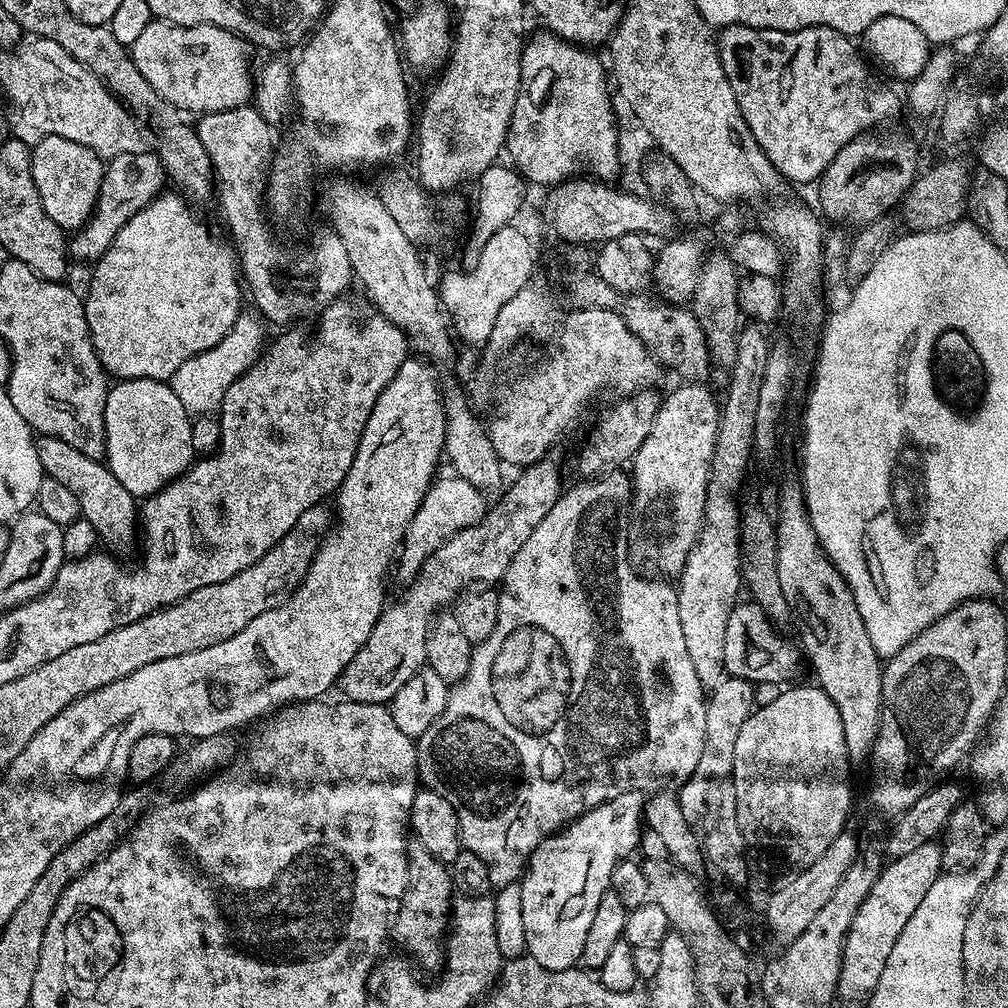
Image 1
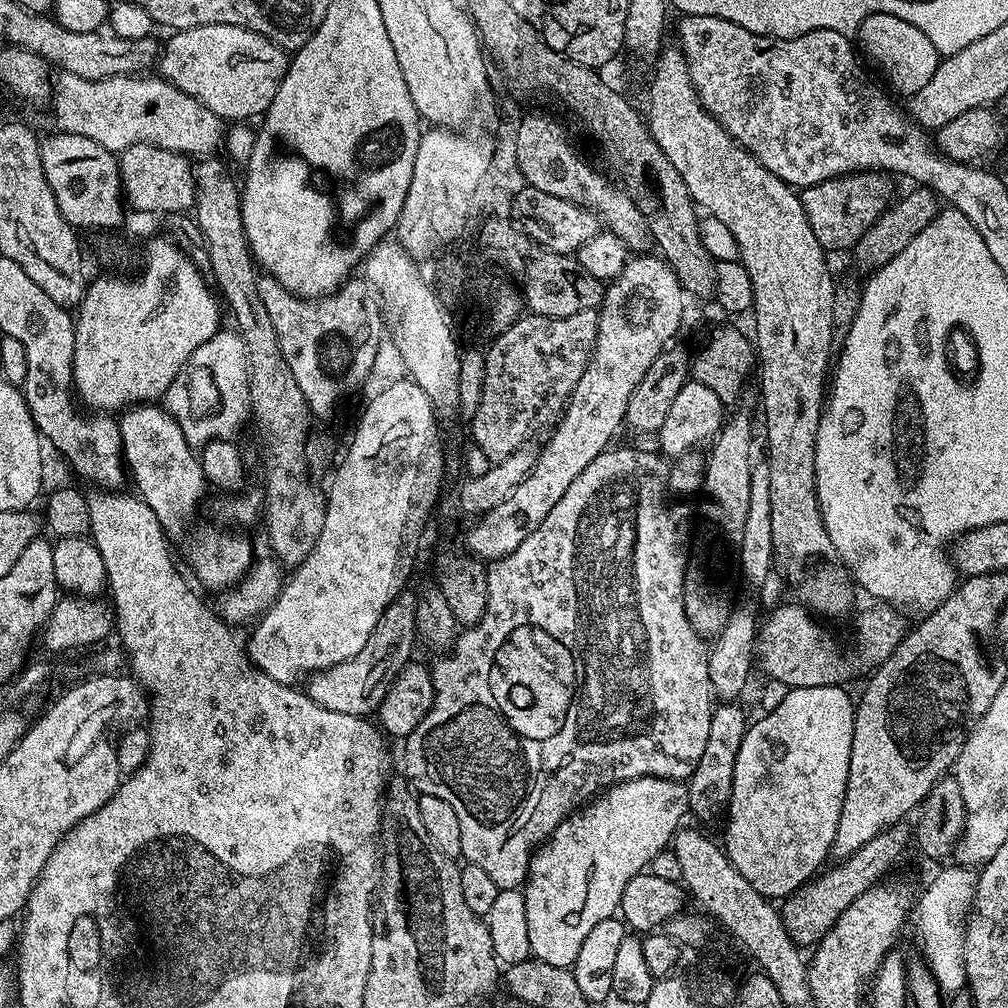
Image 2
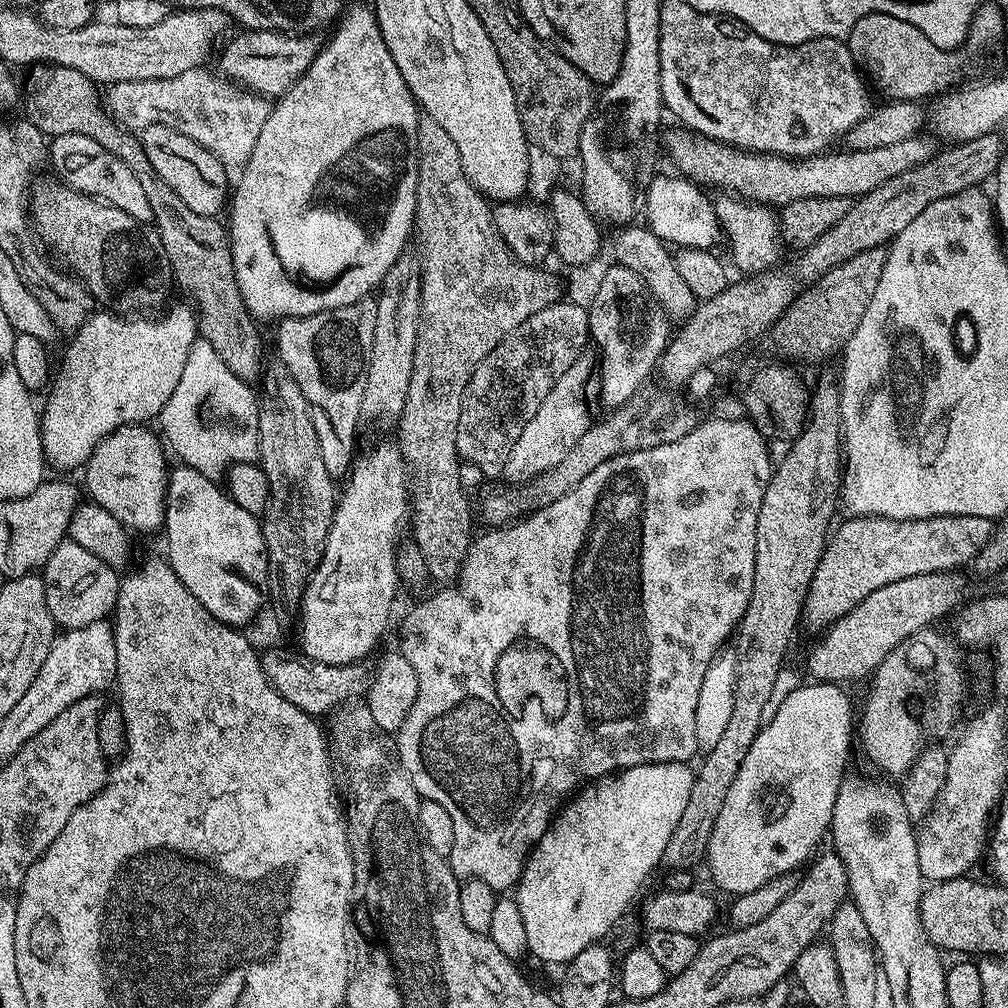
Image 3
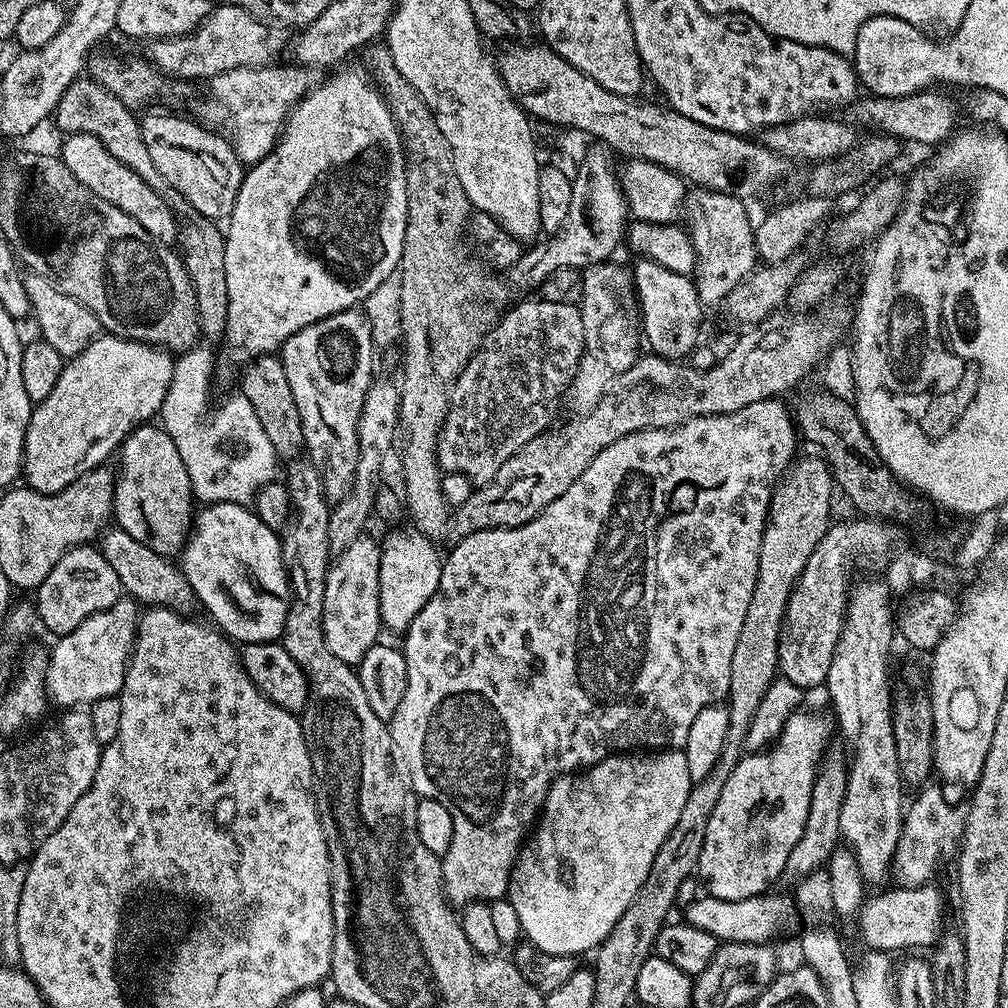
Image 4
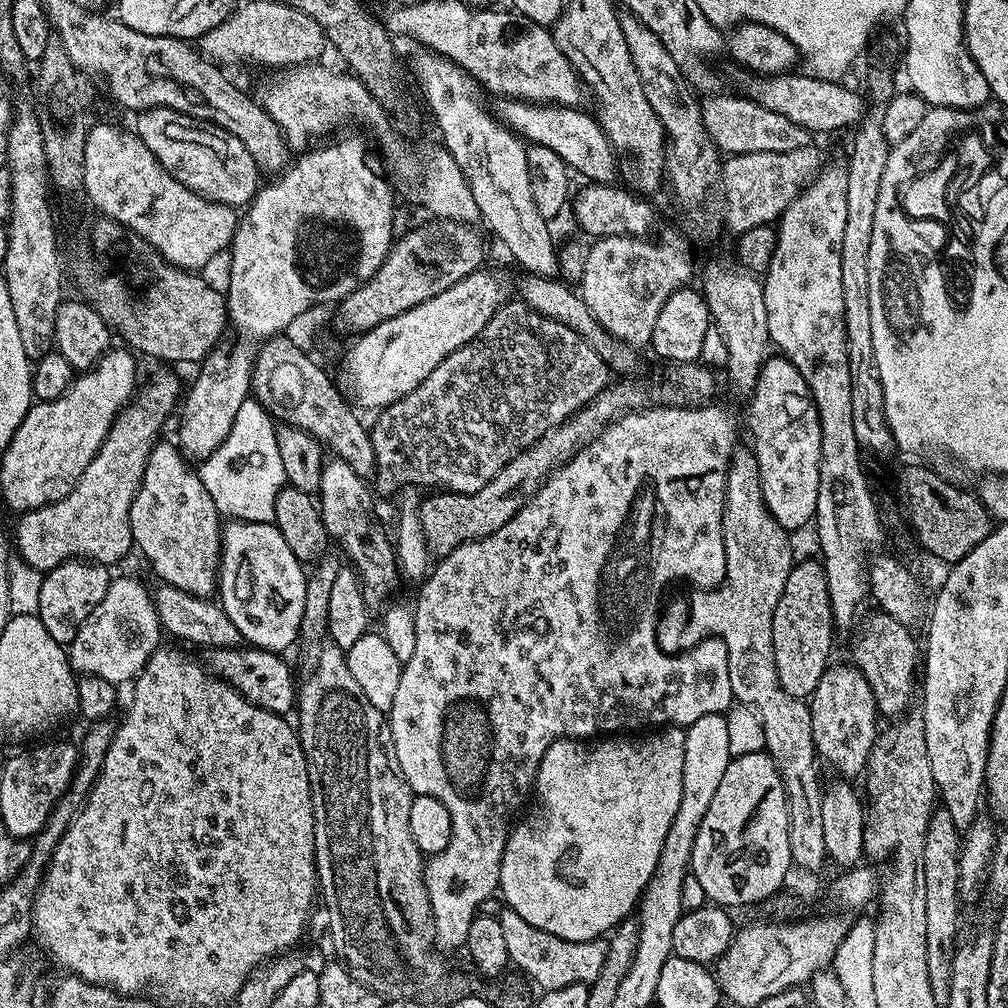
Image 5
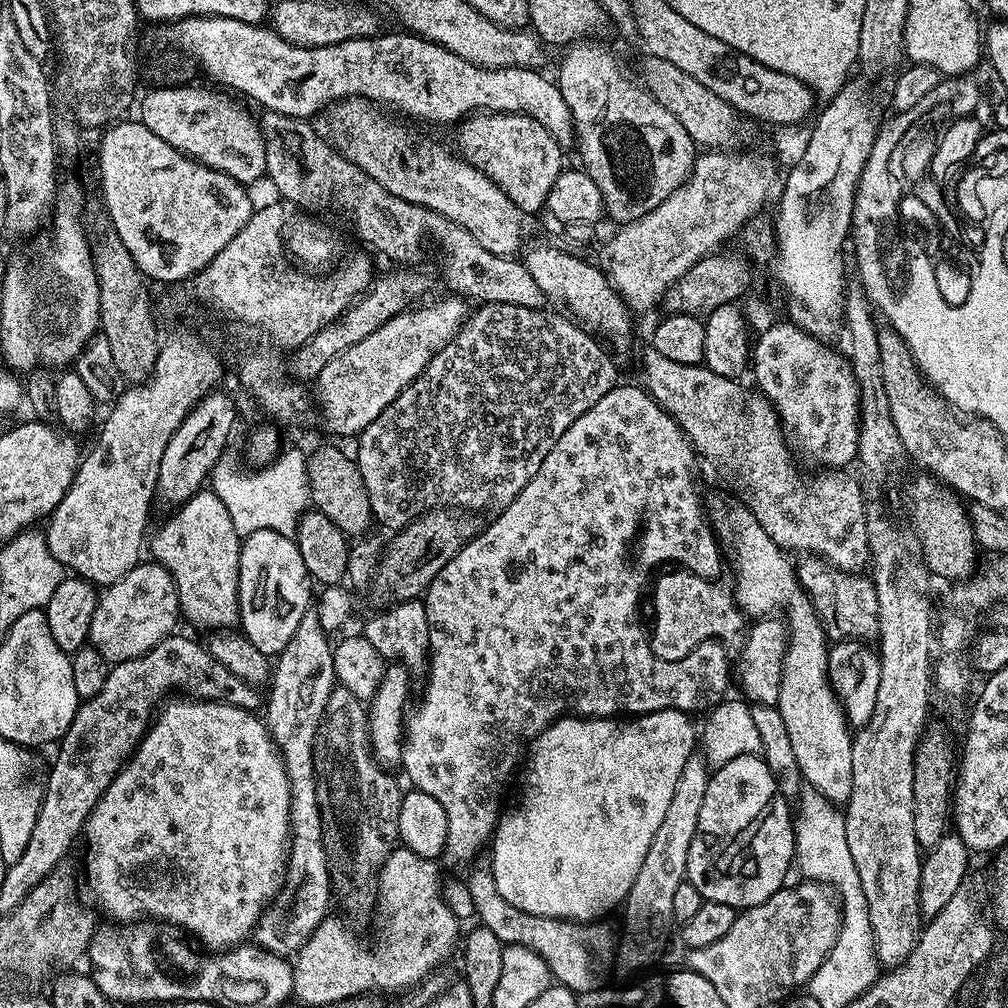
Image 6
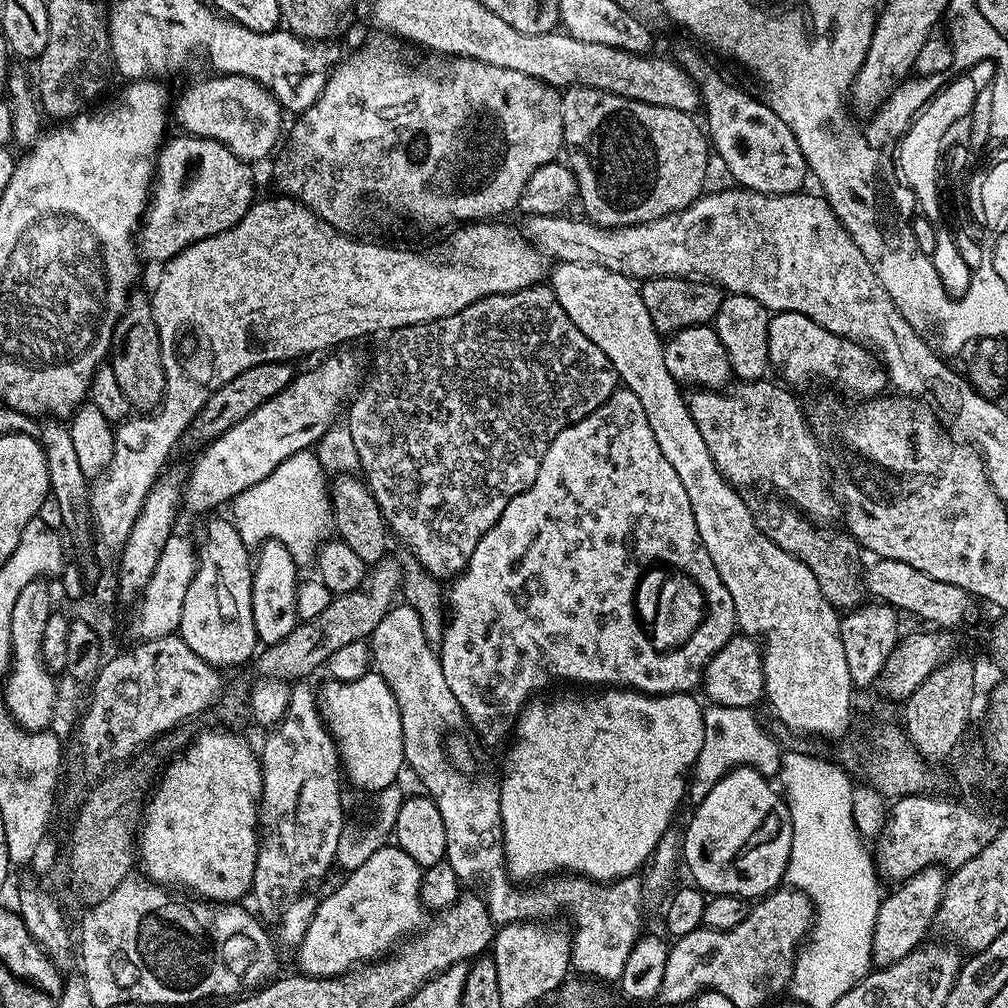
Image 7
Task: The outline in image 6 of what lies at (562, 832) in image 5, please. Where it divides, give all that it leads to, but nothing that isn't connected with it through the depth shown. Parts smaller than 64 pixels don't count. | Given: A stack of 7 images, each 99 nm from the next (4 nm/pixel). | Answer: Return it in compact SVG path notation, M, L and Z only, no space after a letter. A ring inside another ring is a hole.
M667 708L666 710L658 710L657 712L645 712L643 714L633 715L631 718L613 718L610 716L578 716L575 714L565 714L559 720L553 720L546 730L542 730L535 740L531 741L530 751L526 756L526 767L524 772L524 793L520 796L520 801L513 806L512 809L505 811L501 815L500 821L496 823L496 831L490 841L490 852L492 848L492 864L490 863L490 871L494 878L494 886L498 886L498 892L502 894L502 898L510 902L511 905L519 908L520 911L526 911L528 914L548 915L559 919L576 920L579 922L599 921L601 918L607 917L607 912L612 912L621 907L624 899L630 894L630 886L634 886L634 878L638 878L638 870L642 870L642 862L646 859L646 850L650 850L650 842L654 842L654 834L658 834L658 826L662 826L662 818L666 818L666 810L670 806L670 798L674 798L674 786L678 786L678 778L682 778L682 766L686 766L686 762L698 748L698 724L696 724L689 713L682 710L674 710Z

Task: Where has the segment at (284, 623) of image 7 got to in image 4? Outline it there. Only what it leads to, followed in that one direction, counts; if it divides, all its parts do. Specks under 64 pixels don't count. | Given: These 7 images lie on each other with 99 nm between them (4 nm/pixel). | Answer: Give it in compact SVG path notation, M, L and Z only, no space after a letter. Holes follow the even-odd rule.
M211 502L203 505L204 509L195 513L192 521L192 531L188 533L182 551L178 556L178 567L183 576L188 580L189 586L194 590L197 601L213 616L215 627L223 635L239 642L241 645L257 644L263 640L275 641L284 631L284 623L288 617L288 605L290 603L290 585L284 567L284 557L280 551L280 536L273 529L269 528L256 515L251 507L243 504L213 504Z

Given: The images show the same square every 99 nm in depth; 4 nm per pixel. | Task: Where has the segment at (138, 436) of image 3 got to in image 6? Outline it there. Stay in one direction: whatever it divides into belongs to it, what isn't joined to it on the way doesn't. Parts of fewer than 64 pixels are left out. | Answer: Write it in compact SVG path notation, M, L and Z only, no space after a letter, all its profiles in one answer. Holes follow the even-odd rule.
M211 490L194 493L184 504L175 509L169 520L164 520L155 528L150 536L151 559L167 569L176 583L176 593L180 599L180 611L183 619L197 624L207 630L232 630L240 623L240 595L238 594L238 574L240 573L240 546L242 537L234 530L234 522L230 522L230 513L222 506L222 498L218 498Z

